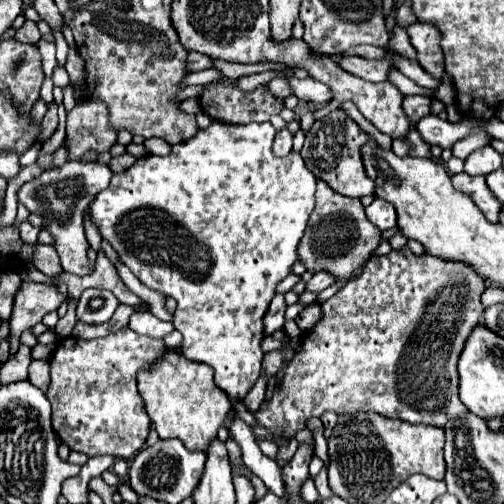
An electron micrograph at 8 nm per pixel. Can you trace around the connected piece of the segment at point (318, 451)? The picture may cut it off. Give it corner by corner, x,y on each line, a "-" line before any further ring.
324,427
314,430
313,437
315,440
315,451
314,454
324,461
324,467
328,468
330,458
328,456
327,441
324,438

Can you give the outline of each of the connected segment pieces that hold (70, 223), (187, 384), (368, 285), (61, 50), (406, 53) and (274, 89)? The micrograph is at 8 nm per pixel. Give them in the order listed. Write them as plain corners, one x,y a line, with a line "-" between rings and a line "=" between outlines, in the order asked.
66,162
62,168
46,170
40,178
26,182
20,192
18,200
30,210
36,212
44,218
44,228
56,238
56,252
60,256
64,272
76,274
76,276
86,276
94,272
94,262
90,262
86,256
88,242
84,236
84,226
82,226
82,212
94,200
94,196
108,188
110,178
114,172
106,164
98,162
=
168,350
166,356
154,364
154,368
138,374
138,390
160,440
178,438
192,452
208,452
210,442
216,438
220,426
224,426
232,408
226,392
218,390
214,384
212,368
186,360
176,350
=
410,248
370,258
364,264
362,276
350,280
338,294
322,304
322,320
304,336
302,352
288,364
282,388
276,388
272,400
262,402
254,414
258,420
254,434
268,440
274,440
276,434
292,438
306,426
304,422
308,418
320,416
326,410
334,410
336,414
372,410
410,424
430,424
438,428
444,428
454,416
464,416
466,406
458,398
458,356
470,330
480,324
484,312
480,296
484,290
484,280
468,264
446,262
430,254
416,256
=
52,32
52,34
56,38
56,62
58,62
58,66
64,66
66,56
68,56
68,44
60,32
=
396,26
396,28
394,28
394,36
392,36
390,44
394,46
394,50
396,50
400,56
404,56
404,58
408,58
408,60
416,58
414,46
410,44
410,38
408,38
408,34
406,34
406,30
404,30
404,28
400,28
400,26
=
275,78
267,83
267,87
276,96
288,98
290,96
290,84
286,78

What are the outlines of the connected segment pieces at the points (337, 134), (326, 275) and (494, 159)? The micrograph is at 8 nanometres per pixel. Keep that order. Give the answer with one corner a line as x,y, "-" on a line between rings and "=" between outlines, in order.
336,108
330,112
330,116
312,124
302,146
302,158
306,168
310,168
310,172
314,172
318,180
324,180
334,192
340,192
348,198
362,198
374,192
374,182
366,176
360,156
364,142
366,134
360,130
360,126
342,108
=
316,272
316,274
312,276
312,280
306,284
306,290
308,290
308,292
322,292
324,288
328,288
328,286
334,284
334,282
336,282
334,274
330,274
330,272
=
484,146
476,152
472,152
468,158
466,158
466,166
464,166
464,172
466,174
482,174
482,176
488,176
490,172
494,172
496,168
502,166
502,156
492,148
492,146

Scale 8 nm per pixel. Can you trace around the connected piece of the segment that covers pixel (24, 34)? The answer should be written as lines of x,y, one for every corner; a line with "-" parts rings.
26,22
20,30
16,30
14,34
14,40
22,42
22,44
36,44
40,40
40,32
38,32
38,26
34,22

